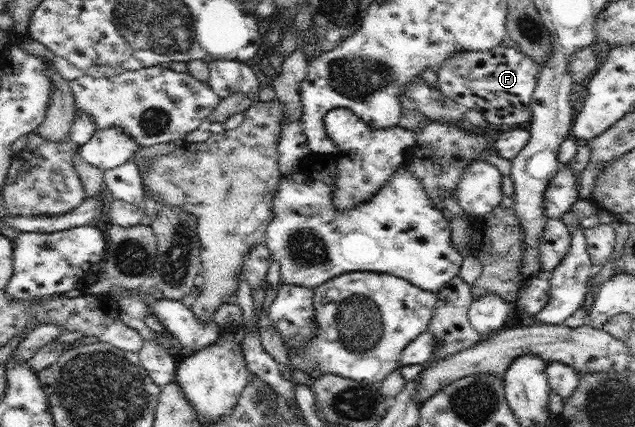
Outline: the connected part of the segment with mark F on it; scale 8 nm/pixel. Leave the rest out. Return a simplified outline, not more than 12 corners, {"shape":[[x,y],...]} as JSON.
{"shape":[[519,46],[458,51],[442,94],[489,127],[531,120],[539,65]]}

